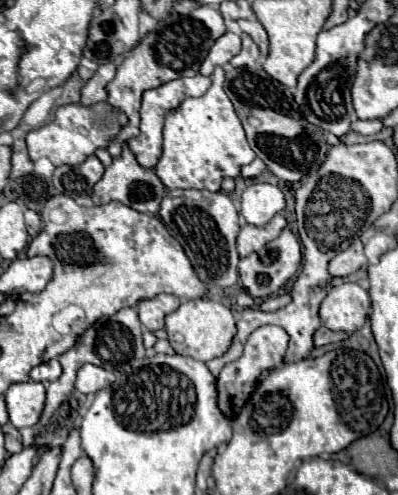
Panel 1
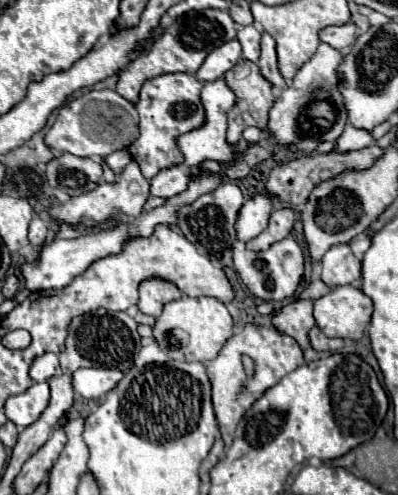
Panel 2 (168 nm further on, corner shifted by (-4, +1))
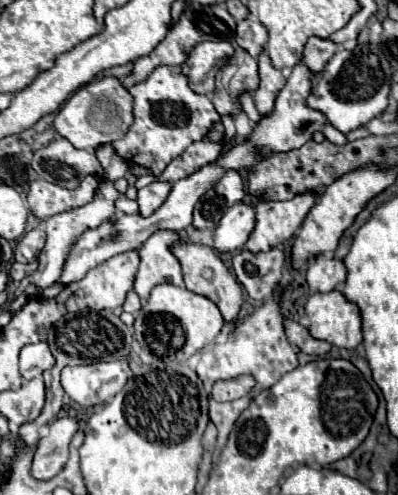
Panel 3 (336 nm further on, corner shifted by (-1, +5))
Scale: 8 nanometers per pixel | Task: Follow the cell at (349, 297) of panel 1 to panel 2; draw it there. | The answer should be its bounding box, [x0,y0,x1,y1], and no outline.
[313,285,373,339]

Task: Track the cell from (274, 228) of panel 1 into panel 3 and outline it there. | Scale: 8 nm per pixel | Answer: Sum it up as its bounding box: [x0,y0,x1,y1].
[246,193,314,253]

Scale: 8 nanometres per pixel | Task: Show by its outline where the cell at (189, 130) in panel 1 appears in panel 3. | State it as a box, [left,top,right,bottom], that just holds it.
[138,181,172,215]

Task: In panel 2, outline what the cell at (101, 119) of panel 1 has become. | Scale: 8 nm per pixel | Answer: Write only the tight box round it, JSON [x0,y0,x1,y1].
[45,89,139,157]

